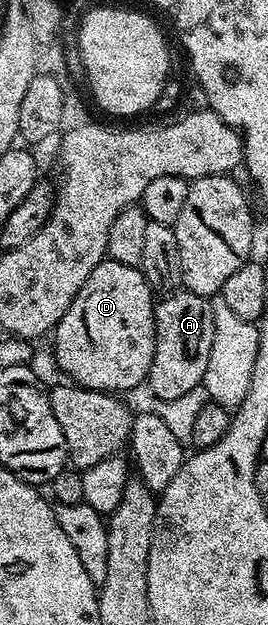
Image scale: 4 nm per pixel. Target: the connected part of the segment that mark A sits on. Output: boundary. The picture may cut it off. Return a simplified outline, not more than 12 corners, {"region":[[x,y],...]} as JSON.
{"region":[[175,291],[155,307],[145,382],[155,401],[202,385],[211,301]]}

